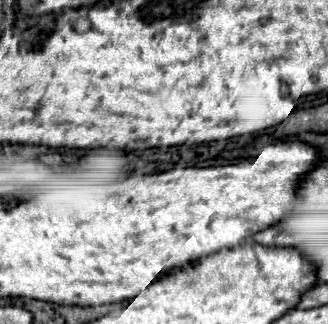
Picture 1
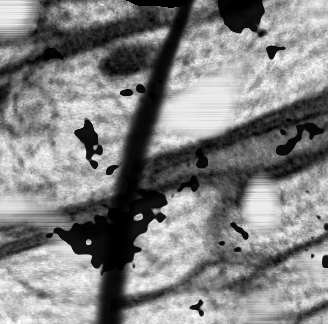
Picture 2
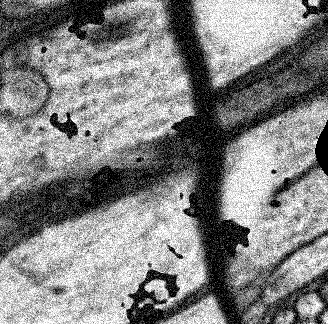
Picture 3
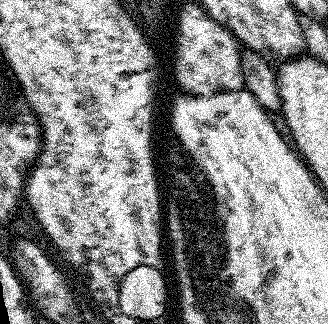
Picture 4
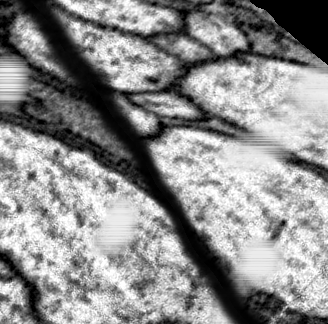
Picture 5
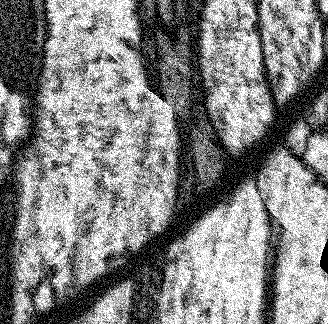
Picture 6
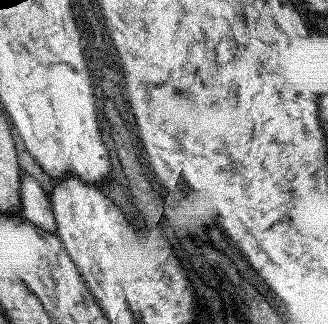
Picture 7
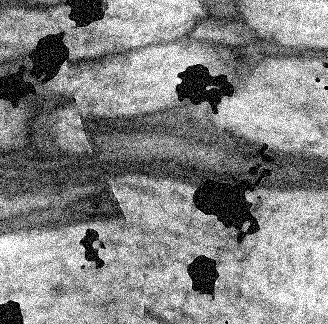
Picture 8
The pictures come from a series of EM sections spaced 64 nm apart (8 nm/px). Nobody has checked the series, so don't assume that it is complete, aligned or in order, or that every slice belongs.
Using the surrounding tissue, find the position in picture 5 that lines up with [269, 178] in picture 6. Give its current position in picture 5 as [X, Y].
[234, 108]

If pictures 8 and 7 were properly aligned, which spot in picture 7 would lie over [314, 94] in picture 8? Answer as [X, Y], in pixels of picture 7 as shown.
[29, 86]

